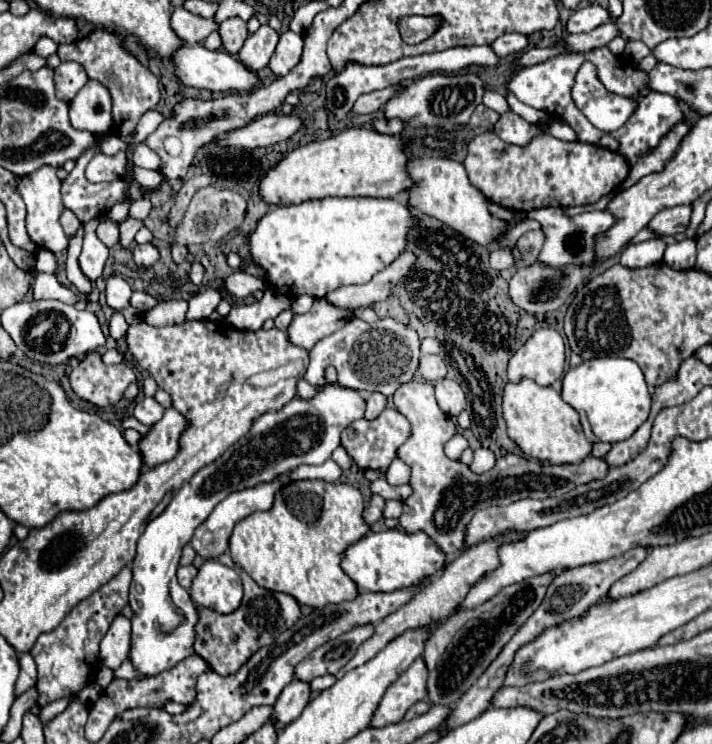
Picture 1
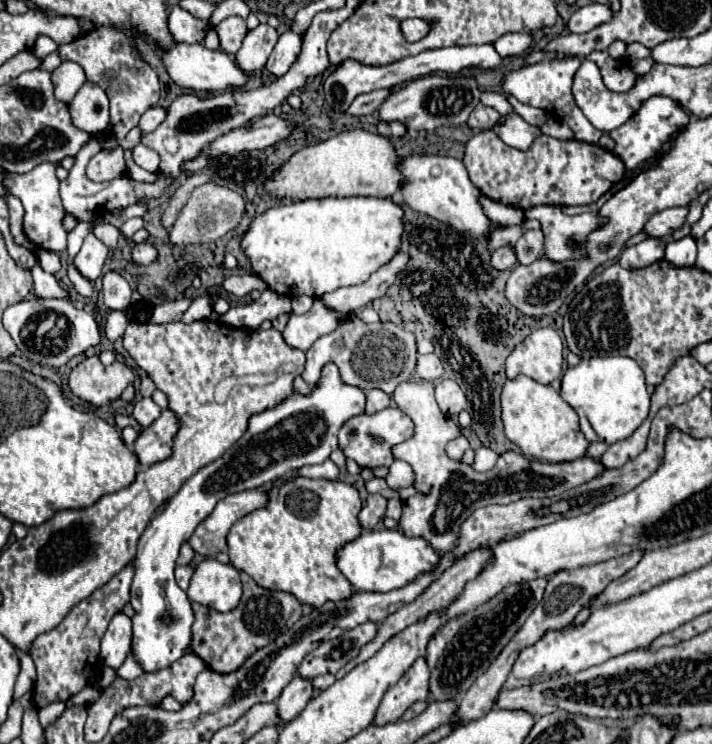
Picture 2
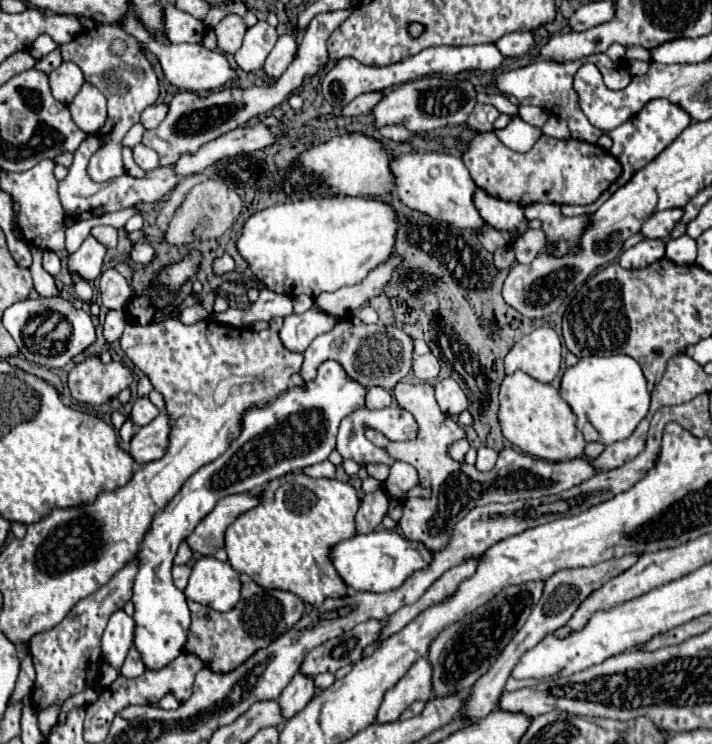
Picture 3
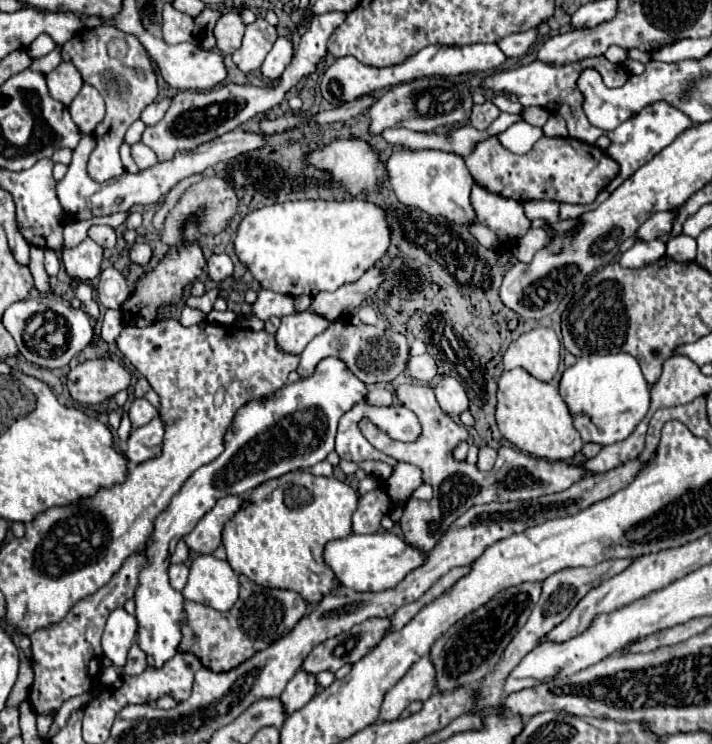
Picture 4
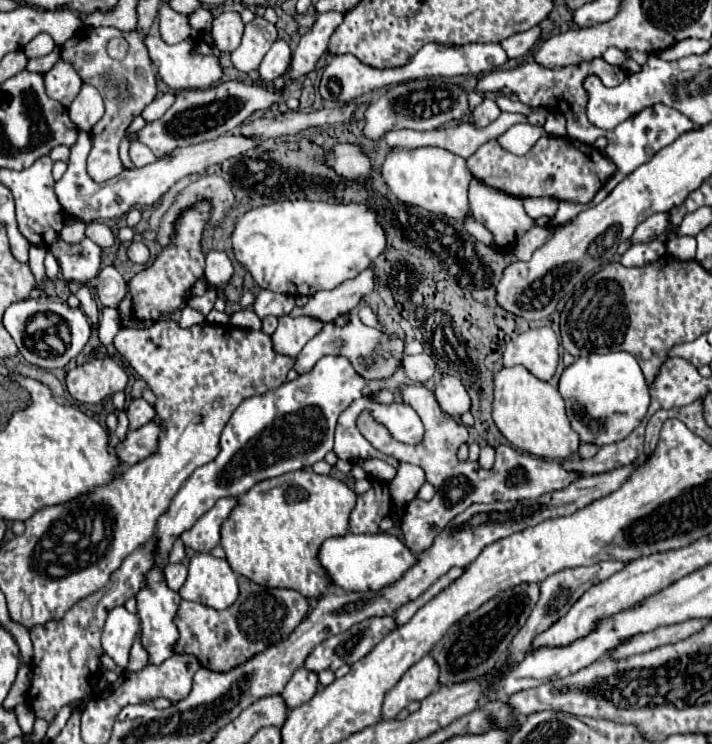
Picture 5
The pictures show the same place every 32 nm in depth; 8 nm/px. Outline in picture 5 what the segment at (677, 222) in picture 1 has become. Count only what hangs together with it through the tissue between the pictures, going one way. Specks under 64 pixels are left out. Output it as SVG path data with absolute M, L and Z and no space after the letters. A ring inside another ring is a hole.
M652 214L634 230L630 242L640 244L640 242L650 242L654 238L662 238L664 226L668 226L668 214Z

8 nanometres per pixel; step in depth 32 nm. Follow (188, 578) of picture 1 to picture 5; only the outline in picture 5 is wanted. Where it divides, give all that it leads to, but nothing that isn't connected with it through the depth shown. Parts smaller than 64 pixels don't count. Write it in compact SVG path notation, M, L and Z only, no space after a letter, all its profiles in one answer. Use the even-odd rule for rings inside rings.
M166 564L162 568L162 576L164 576L164 582L170 590L180 590L180 586L184 584L184 578L186 578L188 570L184 564Z

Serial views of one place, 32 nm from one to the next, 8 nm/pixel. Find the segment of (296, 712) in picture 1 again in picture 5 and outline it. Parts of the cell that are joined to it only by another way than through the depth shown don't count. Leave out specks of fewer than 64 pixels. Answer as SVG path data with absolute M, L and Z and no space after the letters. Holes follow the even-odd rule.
M298 668L290 682L286 684L282 696L288 704L288 708L296 708L304 702L308 702L318 692L318 674L308 668Z

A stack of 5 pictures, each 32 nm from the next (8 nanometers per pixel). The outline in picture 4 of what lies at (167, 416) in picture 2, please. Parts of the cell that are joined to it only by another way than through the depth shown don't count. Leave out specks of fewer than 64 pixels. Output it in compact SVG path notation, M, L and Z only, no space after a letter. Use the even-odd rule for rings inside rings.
M154 418L146 426L132 430L128 436L128 448L124 450L124 458L130 462L130 466L136 466L148 458L154 458L160 454L164 436L164 422L160 418Z

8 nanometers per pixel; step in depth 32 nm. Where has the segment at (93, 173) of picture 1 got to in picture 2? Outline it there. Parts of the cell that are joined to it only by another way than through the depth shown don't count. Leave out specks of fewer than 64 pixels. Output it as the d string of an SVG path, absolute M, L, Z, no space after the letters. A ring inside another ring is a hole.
M120 146L98 152L88 164L88 178L94 182L108 182L124 174L126 174L126 166Z

